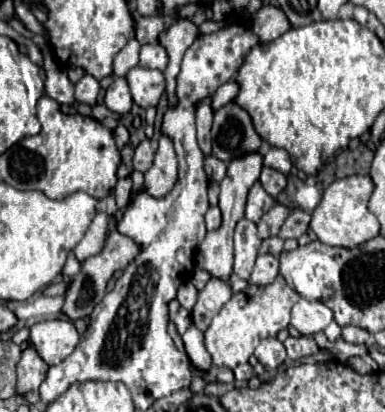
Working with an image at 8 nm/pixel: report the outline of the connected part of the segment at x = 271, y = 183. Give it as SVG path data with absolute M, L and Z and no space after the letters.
M264 167L262 173L260 173L260 185L264 187L264 191L270 195L270 197L278 197L278 193L286 187L286 175L280 173L280 171L274 171L270 167Z

